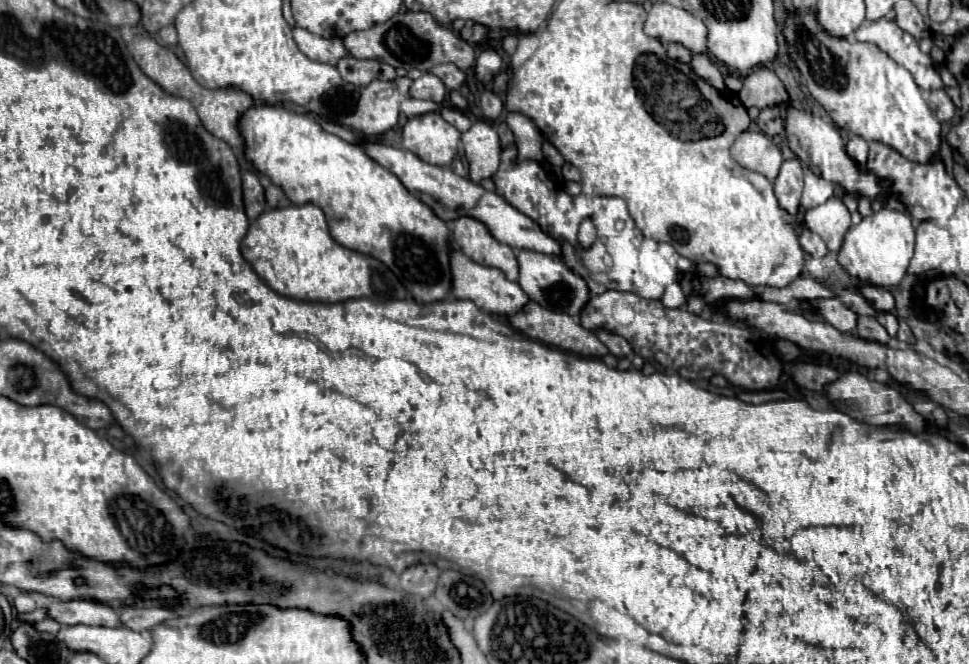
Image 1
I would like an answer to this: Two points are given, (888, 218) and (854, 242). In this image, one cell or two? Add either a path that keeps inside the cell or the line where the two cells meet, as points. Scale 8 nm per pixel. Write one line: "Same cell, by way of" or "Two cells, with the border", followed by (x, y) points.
Same cell, by way of (878, 231)

